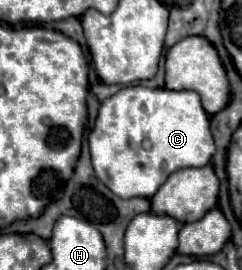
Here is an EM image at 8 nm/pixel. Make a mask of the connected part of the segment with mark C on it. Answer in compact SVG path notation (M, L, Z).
M124 86L120 92L102 102L96 126L88 136L92 166L100 182L104 182L120 198L152 198L164 184L168 174L182 168L196 168L210 164L216 148L210 132L210 116L200 104L200 96L192 90L166 90L166 88L144 88Z

